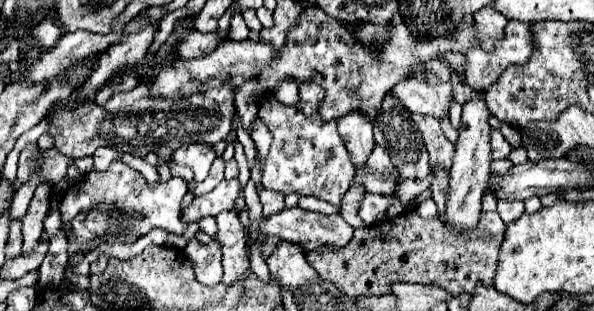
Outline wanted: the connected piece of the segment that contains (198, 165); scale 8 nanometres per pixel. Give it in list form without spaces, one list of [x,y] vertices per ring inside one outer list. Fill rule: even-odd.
[[[191,144],[191,146],[179,148],[173,154],[173,162],[185,164],[195,172],[195,182],[203,182],[207,178],[209,168],[215,158],[217,158],[217,154],[215,154],[213,146],[209,146],[209,144]]]

